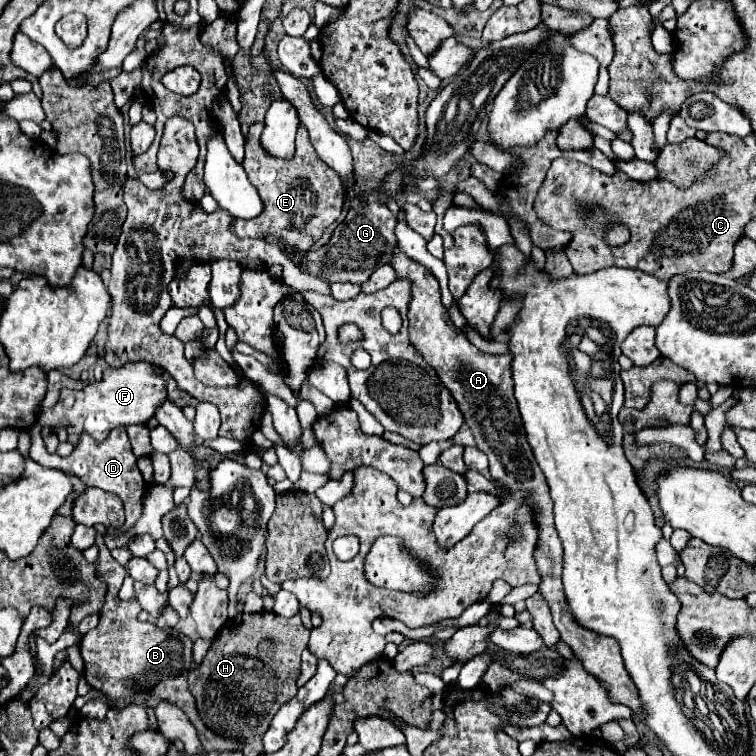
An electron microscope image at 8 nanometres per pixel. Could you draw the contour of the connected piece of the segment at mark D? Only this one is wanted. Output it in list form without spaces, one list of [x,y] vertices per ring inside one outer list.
[[[34,423],[30,429],[28,429],[28,435],[30,435],[30,457],[36,459],[40,465],[44,467],[54,467],[54,469],[62,469],[62,471],[68,471],[68,473],[74,473],[76,477],[80,477],[84,481],[84,485],[88,487],[100,487],[104,491],[110,491],[110,493],[116,493],[122,503],[124,503],[124,511],[126,511],[126,521],[124,525],[120,527],[108,527],[106,533],[114,535],[114,537],[120,537],[124,533],[128,533],[130,527],[136,525],[136,521],[140,519],[142,515],[142,505],[144,505],[144,497],[148,493],[146,489],[146,481],[140,473],[140,469],[136,467],[136,455],[132,453],[132,445],[130,445],[130,439],[126,435],[126,429],[124,427],[116,427],[112,429],[112,433],[102,441],[94,441],[92,437],[88,435],[80,435],[80,441],[74,449],[74,453],[70,457],[60,457],[60,455],[50,455],[44,447],[44,441],[40,437],[40,425]]]

